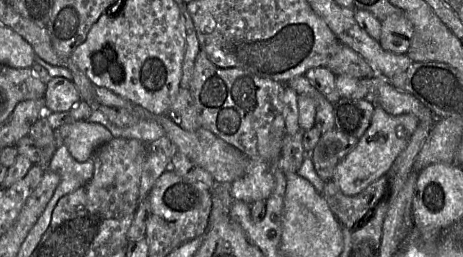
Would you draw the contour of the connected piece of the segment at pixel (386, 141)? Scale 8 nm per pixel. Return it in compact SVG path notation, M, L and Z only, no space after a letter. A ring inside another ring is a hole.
M374 105L374 112L369 127L356 146L335 167L331 180L345 195L357 195L369 184L385 175L404 150L411 136L419 125L413 114L393 115Z

